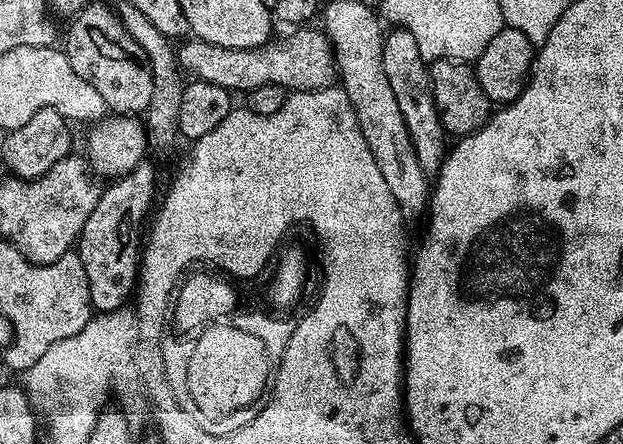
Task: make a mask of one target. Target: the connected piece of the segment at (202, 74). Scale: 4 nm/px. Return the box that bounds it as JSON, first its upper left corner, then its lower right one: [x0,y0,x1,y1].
[177,28,337,92]

